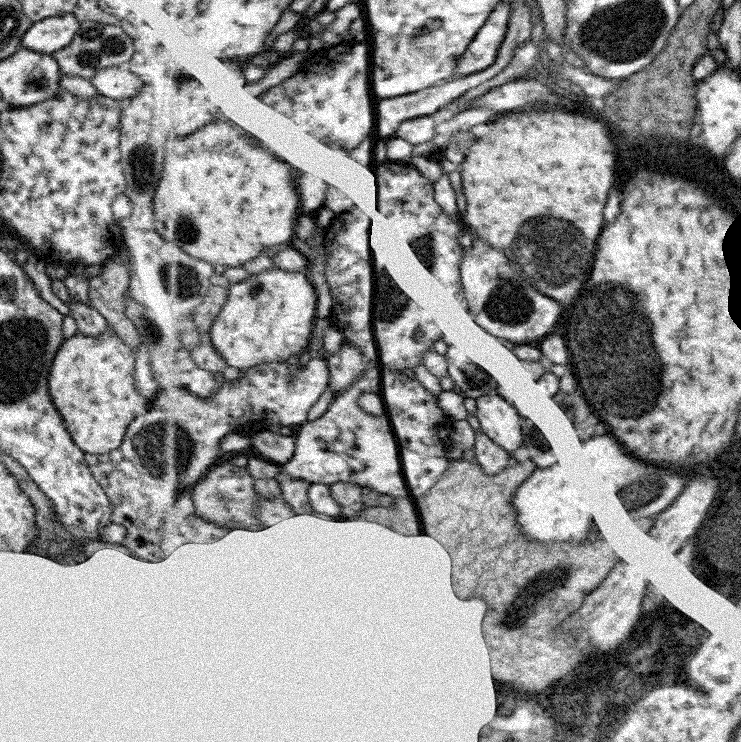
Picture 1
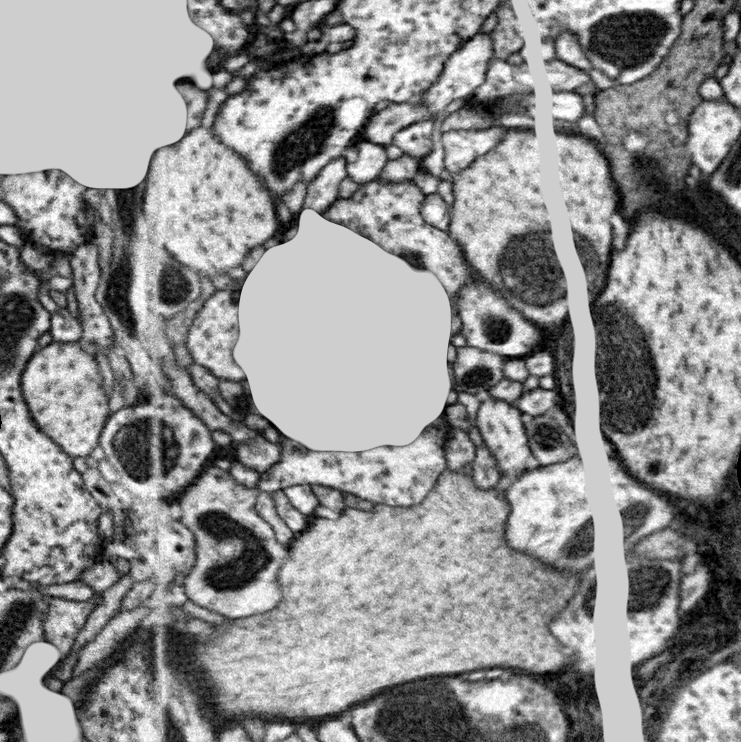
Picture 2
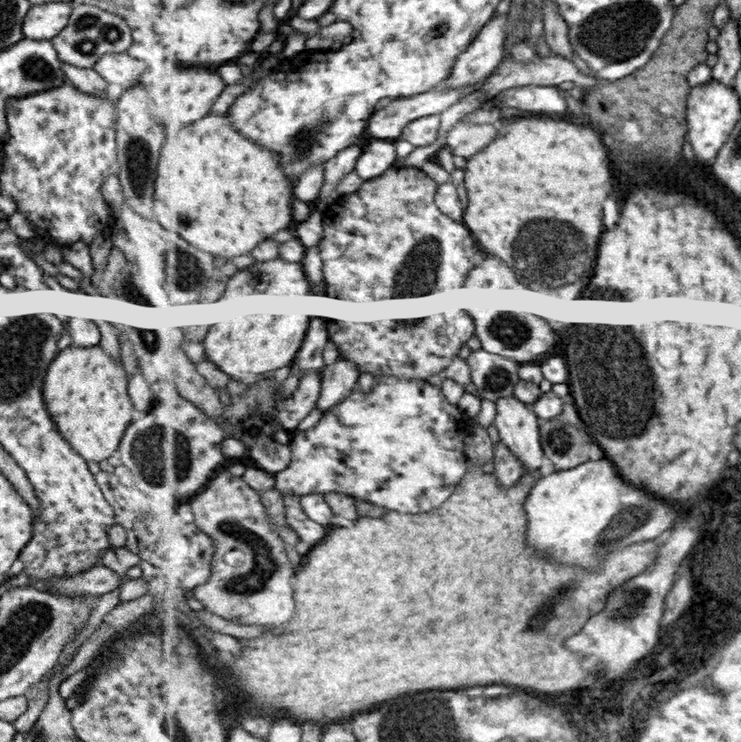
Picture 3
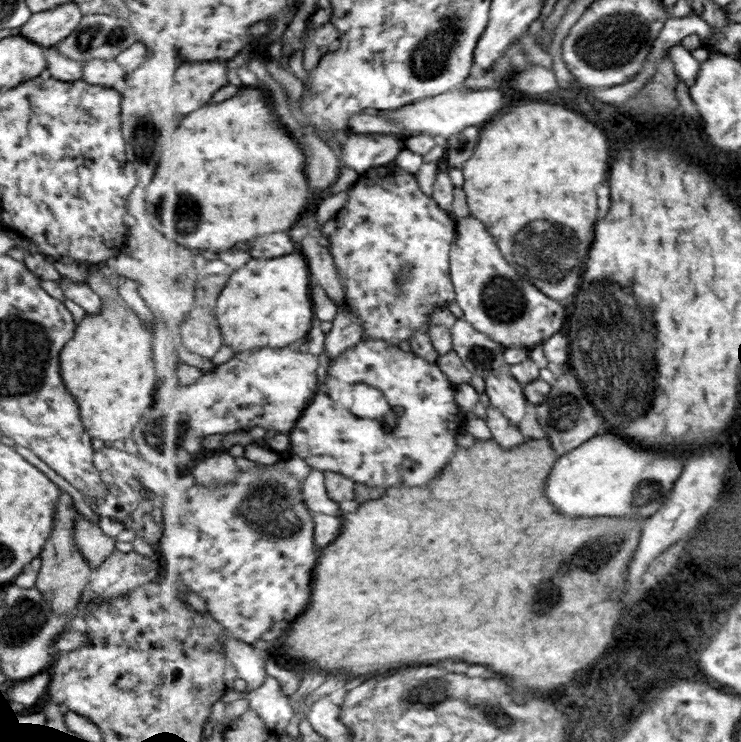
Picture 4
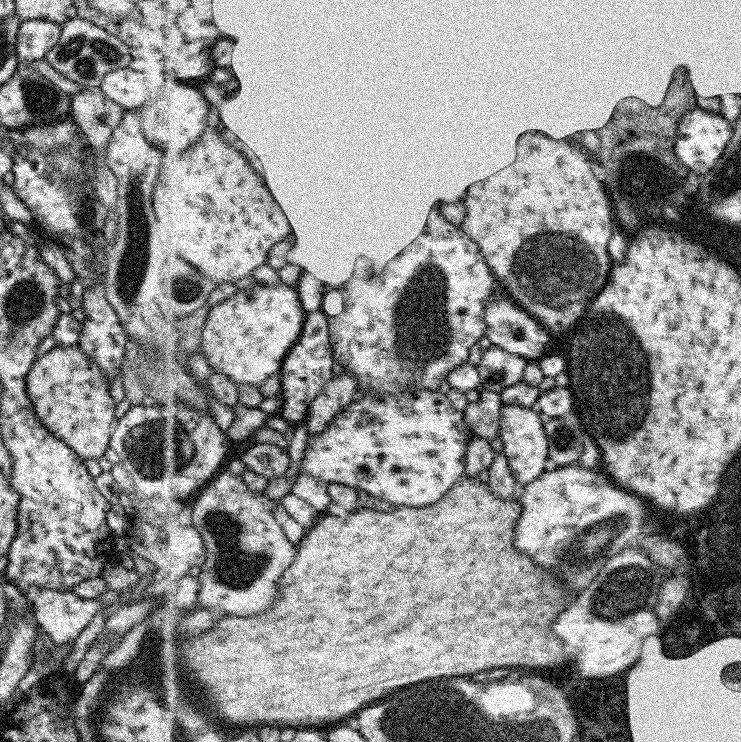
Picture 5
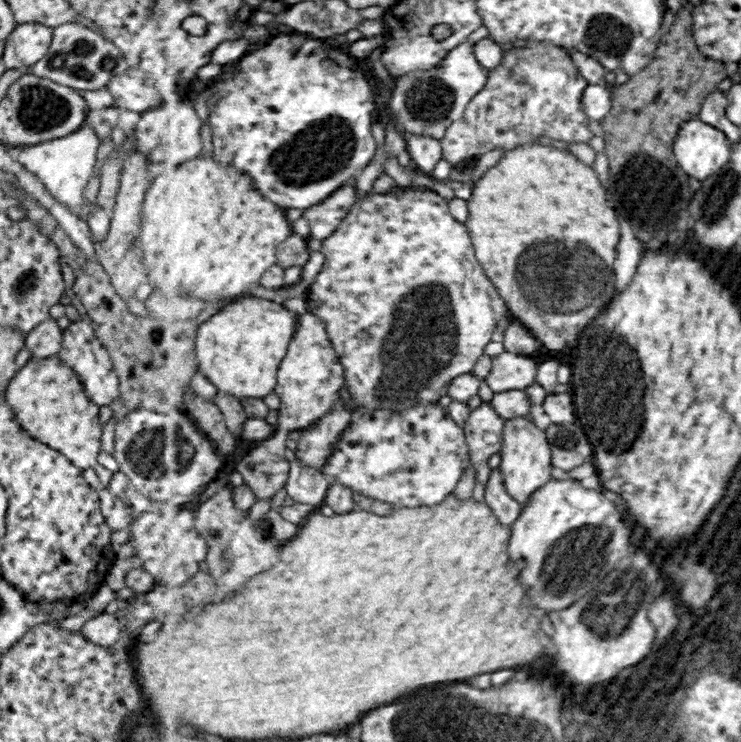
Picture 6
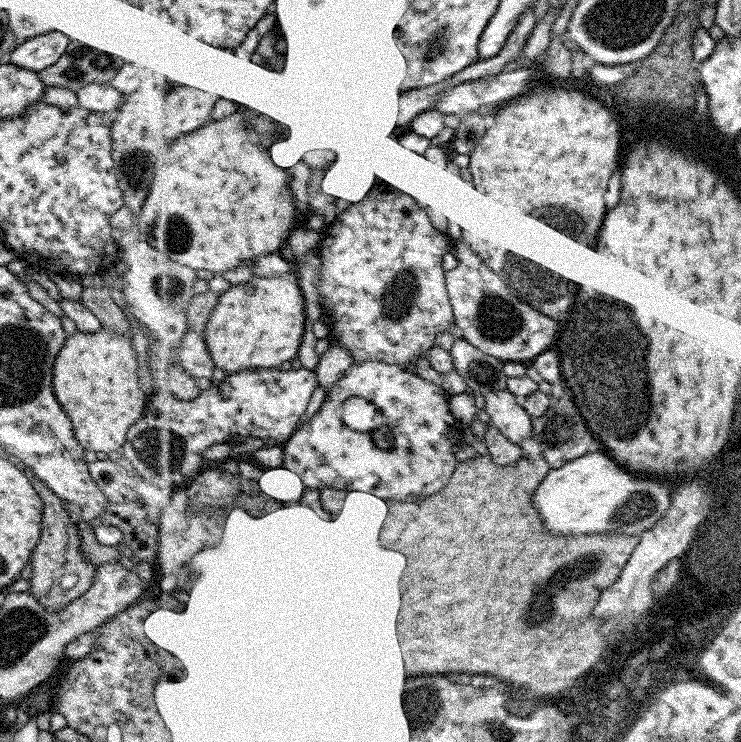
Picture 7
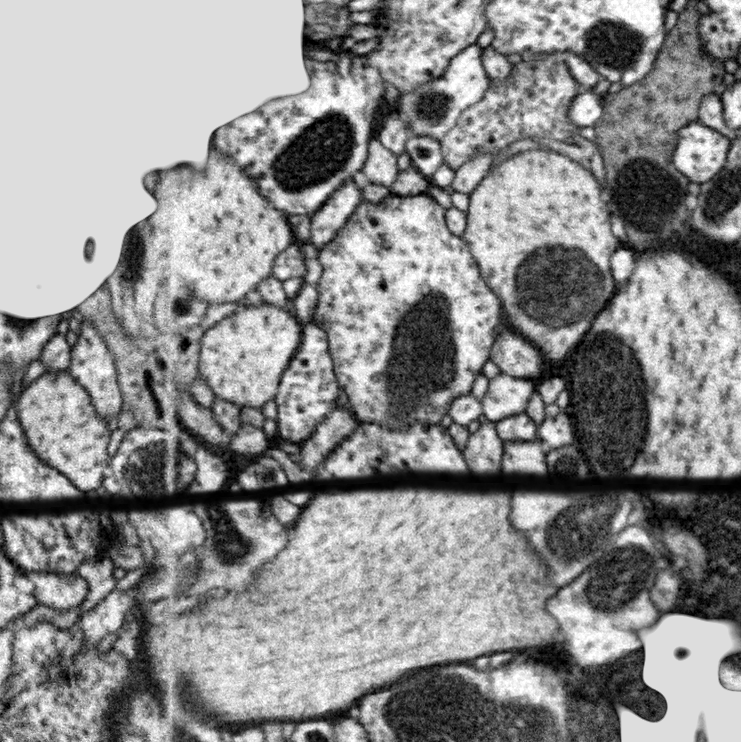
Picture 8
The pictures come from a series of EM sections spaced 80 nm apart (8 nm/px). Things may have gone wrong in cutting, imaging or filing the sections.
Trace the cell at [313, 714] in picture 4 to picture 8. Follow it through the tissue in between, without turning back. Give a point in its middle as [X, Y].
[354, 740]

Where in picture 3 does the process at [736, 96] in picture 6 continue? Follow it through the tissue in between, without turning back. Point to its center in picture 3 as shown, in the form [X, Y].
[729, 47]

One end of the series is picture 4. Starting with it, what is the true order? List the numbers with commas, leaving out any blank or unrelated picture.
4, 7, 1, 3, 2, 5, 8, 6

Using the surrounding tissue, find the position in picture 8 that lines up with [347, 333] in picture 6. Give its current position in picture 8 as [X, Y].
[347, 350]

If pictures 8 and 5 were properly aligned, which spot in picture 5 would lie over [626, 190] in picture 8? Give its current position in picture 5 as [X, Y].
[626, 182]

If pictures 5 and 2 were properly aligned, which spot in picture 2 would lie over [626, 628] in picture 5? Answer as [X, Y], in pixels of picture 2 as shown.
[644, 626]

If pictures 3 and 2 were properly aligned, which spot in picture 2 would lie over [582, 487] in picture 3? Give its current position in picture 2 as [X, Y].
[568, 479]

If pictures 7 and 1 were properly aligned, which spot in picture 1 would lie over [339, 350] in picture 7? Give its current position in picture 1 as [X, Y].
[351, 339]

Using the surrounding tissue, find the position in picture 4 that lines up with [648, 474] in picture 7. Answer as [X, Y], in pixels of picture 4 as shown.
[654, 461]

